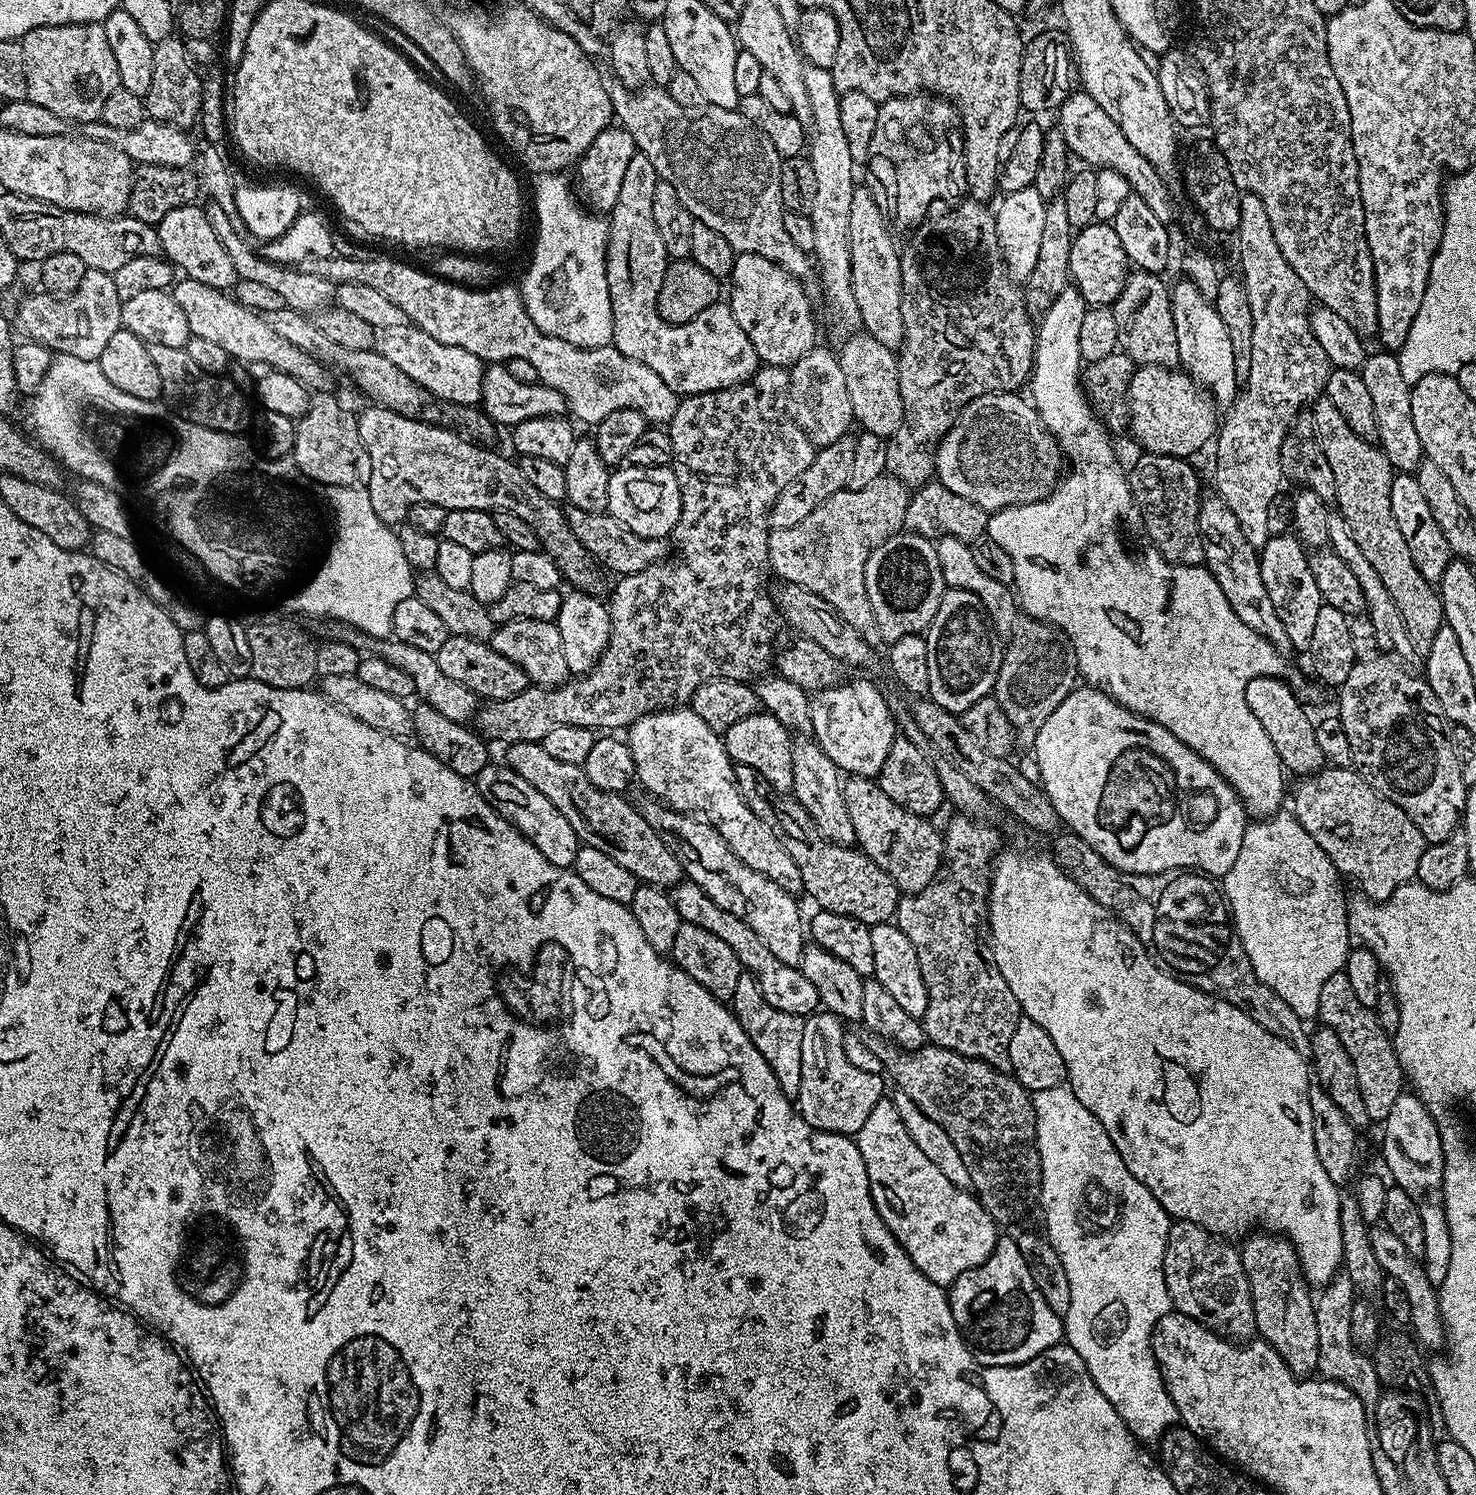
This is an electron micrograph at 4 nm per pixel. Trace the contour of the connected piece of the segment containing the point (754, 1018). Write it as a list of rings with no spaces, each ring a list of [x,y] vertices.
[[[746,971],[738,978],[738,986],[734,989],[730,1007],[742,1030],[746,1030],[750,1042],[754,1042],[758,1054],[766,1058],[766,1066],[774,1070],[774,1078],[778,1078],[780,1089],[789,1098],[799,1097],[802,1086],[802,1030],[805,1017],[786,1014],[786,1010],[770,1006],[770,1002],[766,1002],[762,995],[758,982]]]

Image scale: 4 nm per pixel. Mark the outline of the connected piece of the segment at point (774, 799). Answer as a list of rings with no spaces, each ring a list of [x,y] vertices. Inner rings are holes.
[[[737,764],[735,770],[736,784],[740,787],[740,797],[744,799],[746,806],[750,806],[750,810],[754,810],[754,814],[758,818],[762,818],[762,822],[766,822],[766,826],[770,826],[770,834],[774,834],[774,838],[778,838],[778,842],[782,842],[786,854],[790,854],[790,858],[794,858],[794,866],[798,866],[803,891],[805,893],[808,891],[812,895],[817,909],[834,914],[846,914],[850,918],[858,918],[858,922],[866,922],[869,926],[889,923],[895,917],[896,907],[902,893],[890,878],[890,874],[886,874],[886,870],[877,866],[865,852],[860,851],[859,847],[835,844],[825,840],[823,834],[818,830],[818,826],[814,826],[810,814],[806,814],[806,810],[801,804],[793,803],[791,805],[792,812],[784,812],[783,806],[780,805],[781,793],[776,792],[774,786],[770,786],[770,782],[766,782],[766,778],[762,778],[762,774],[750,770],[750,766]]]

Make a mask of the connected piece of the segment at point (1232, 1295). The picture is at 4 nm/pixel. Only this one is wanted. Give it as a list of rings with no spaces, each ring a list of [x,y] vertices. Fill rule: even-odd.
[[[1177,1220],[1170,1226],[1166,1238],[1164,1277],[1175,1311],[1194,1318],[1210,1331],[1216,1332],[1220,1336],[1227,1336],[1230,1340],[1247,1342],[1253,1339],[1256,1332],[1256,1319],[1254,1318],[1252,1287],[1248,1284],[1246,1270],[1242,1266],[1242,1258],[1235,1243],[1217,1236],[1216,1233],[1206,1230],[1202,1226],[1198,1226],[1198,1222]]]

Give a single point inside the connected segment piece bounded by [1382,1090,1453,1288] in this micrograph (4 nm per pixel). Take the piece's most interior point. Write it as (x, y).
(1411, 1143)

